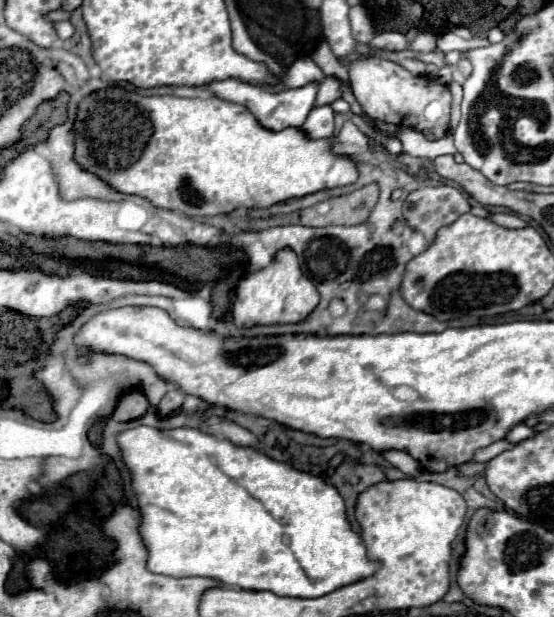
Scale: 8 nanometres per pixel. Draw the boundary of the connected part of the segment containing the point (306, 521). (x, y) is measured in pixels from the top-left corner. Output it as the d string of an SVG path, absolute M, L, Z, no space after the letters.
M140 425L118 433L116 441L138 499L138 531L144 547L148 547L148 571L152 573L210 577L222 585L272 591L280 597L322 597L378 569L378 563L368 561L360 535L348 525L342 497L320 477L270 459L254 447L240 447L190 427L156 429Z

